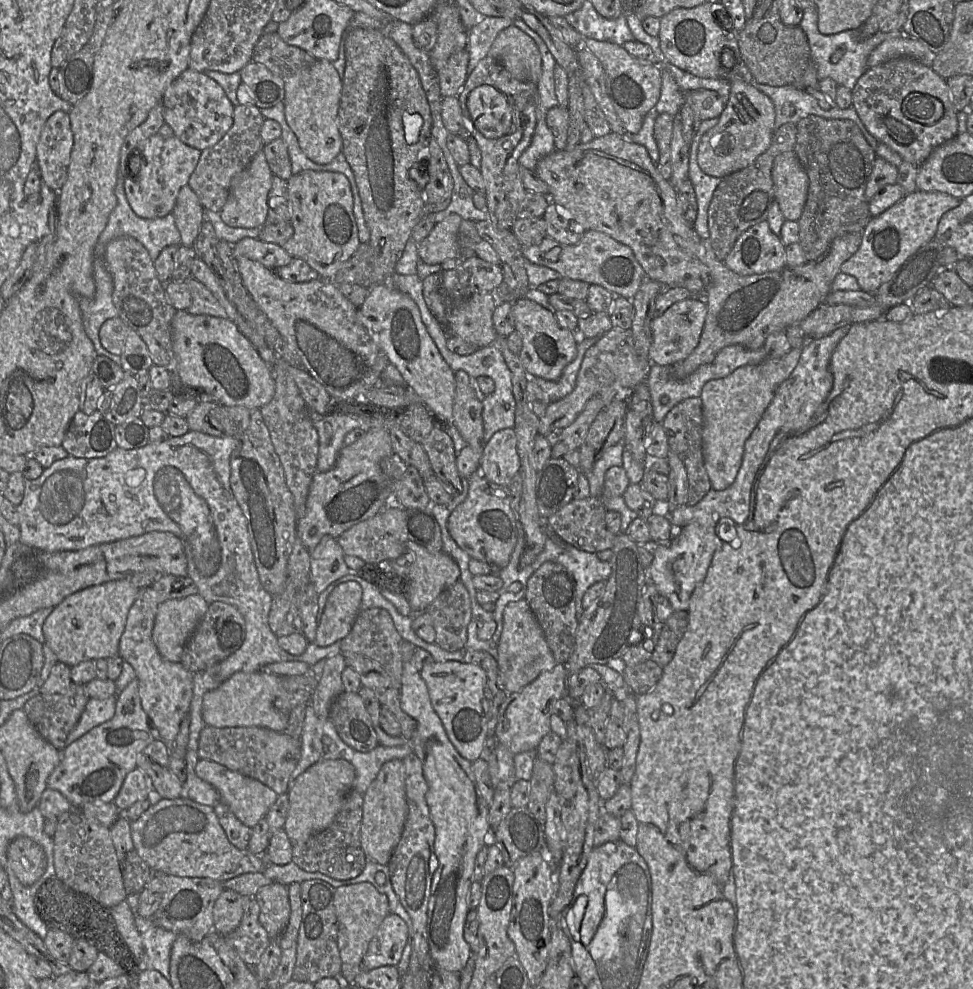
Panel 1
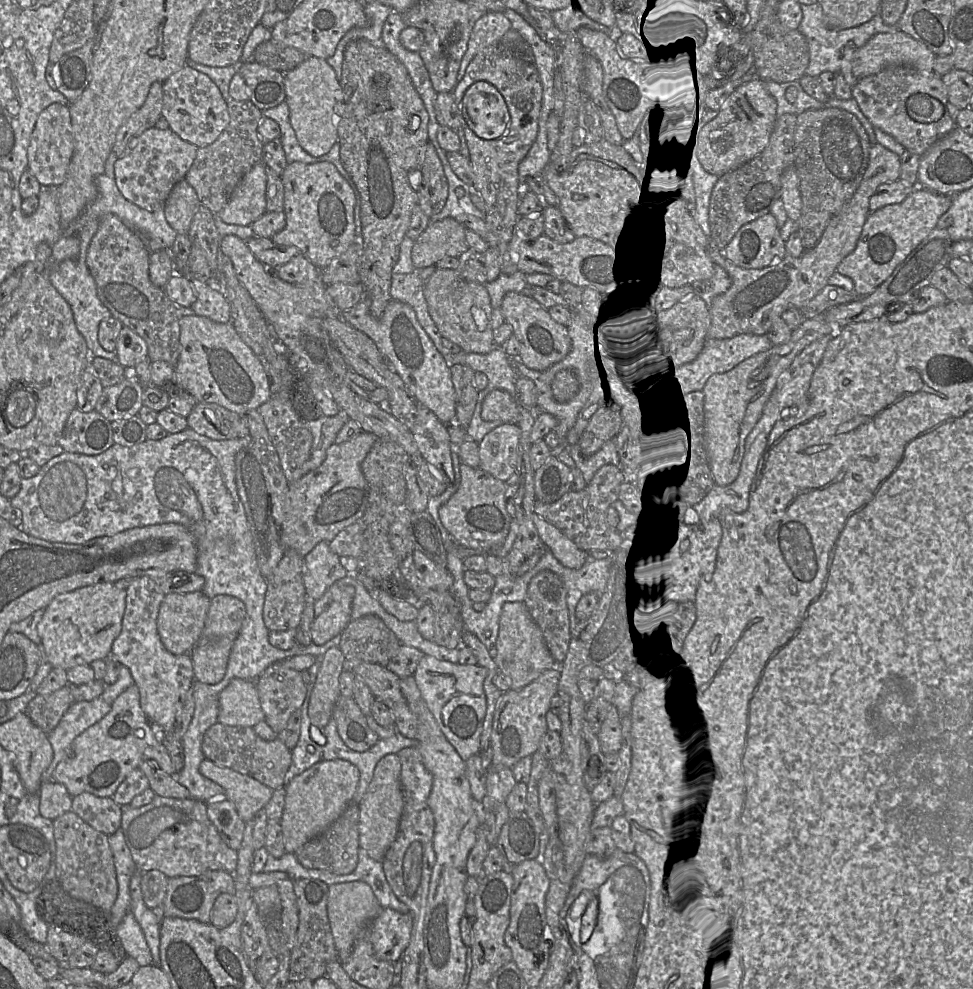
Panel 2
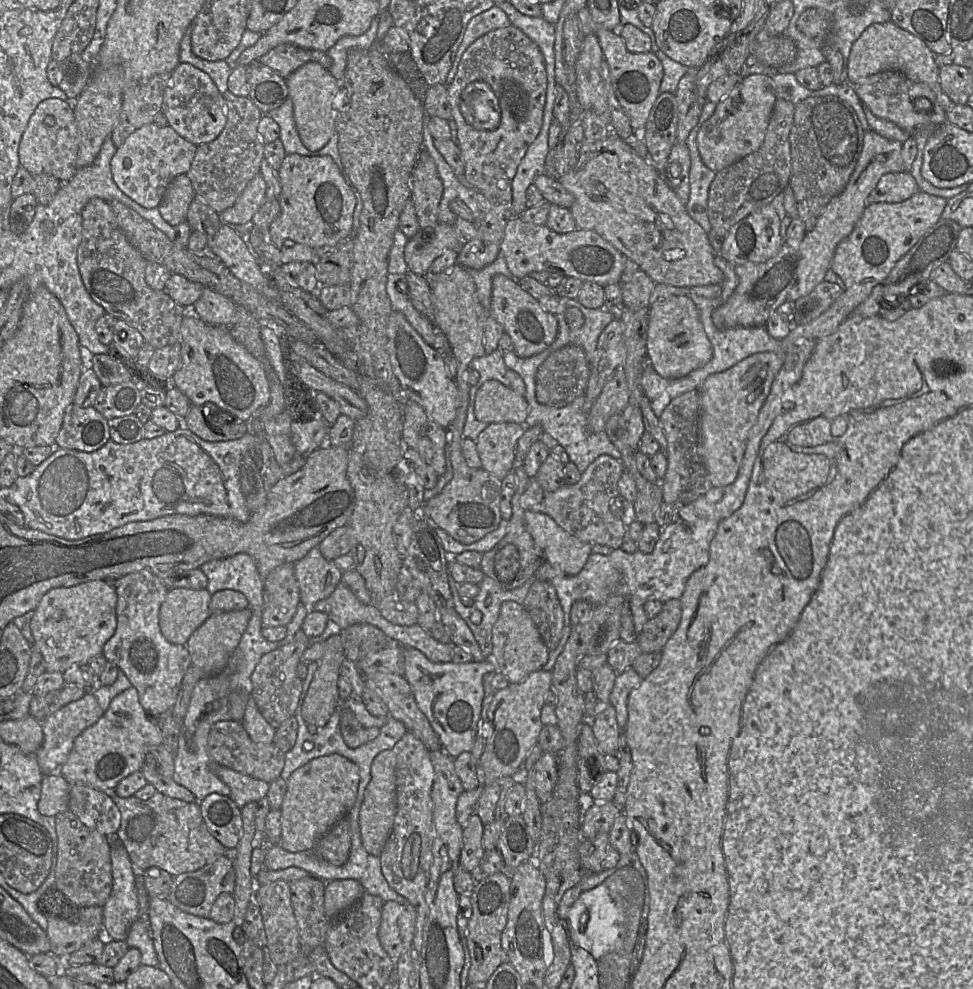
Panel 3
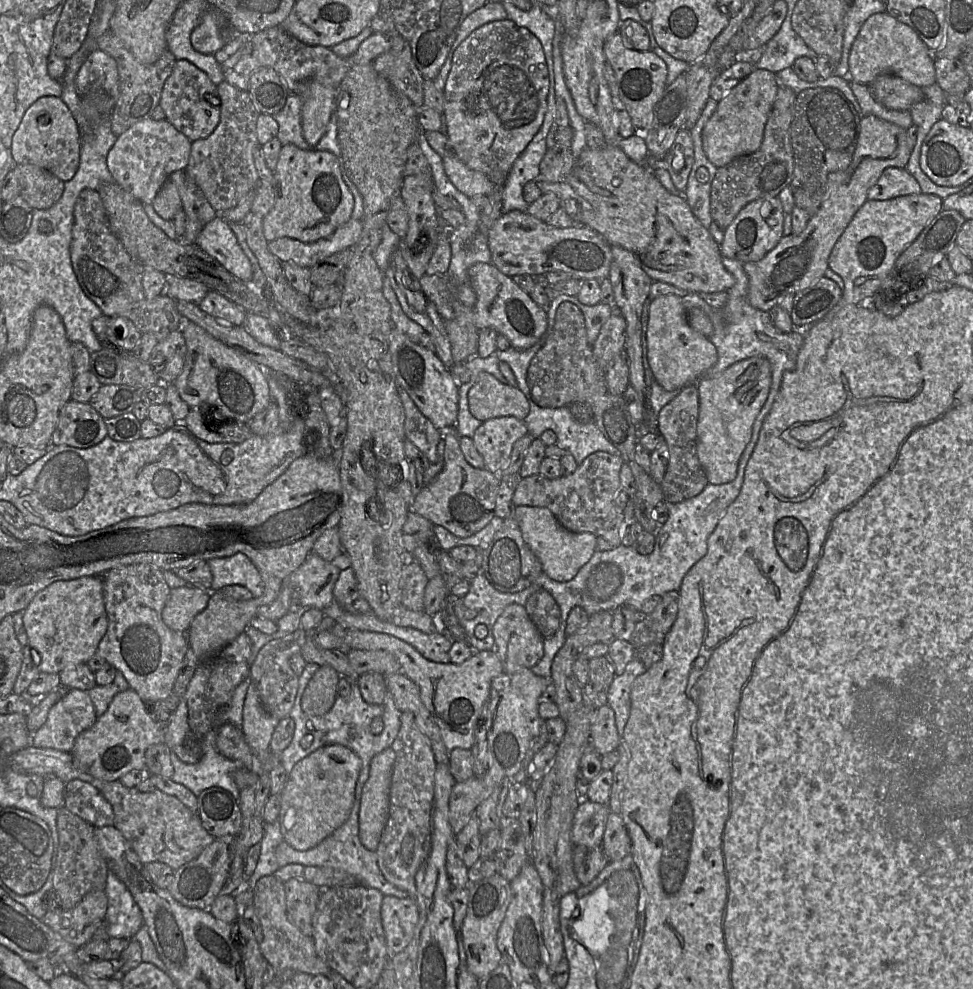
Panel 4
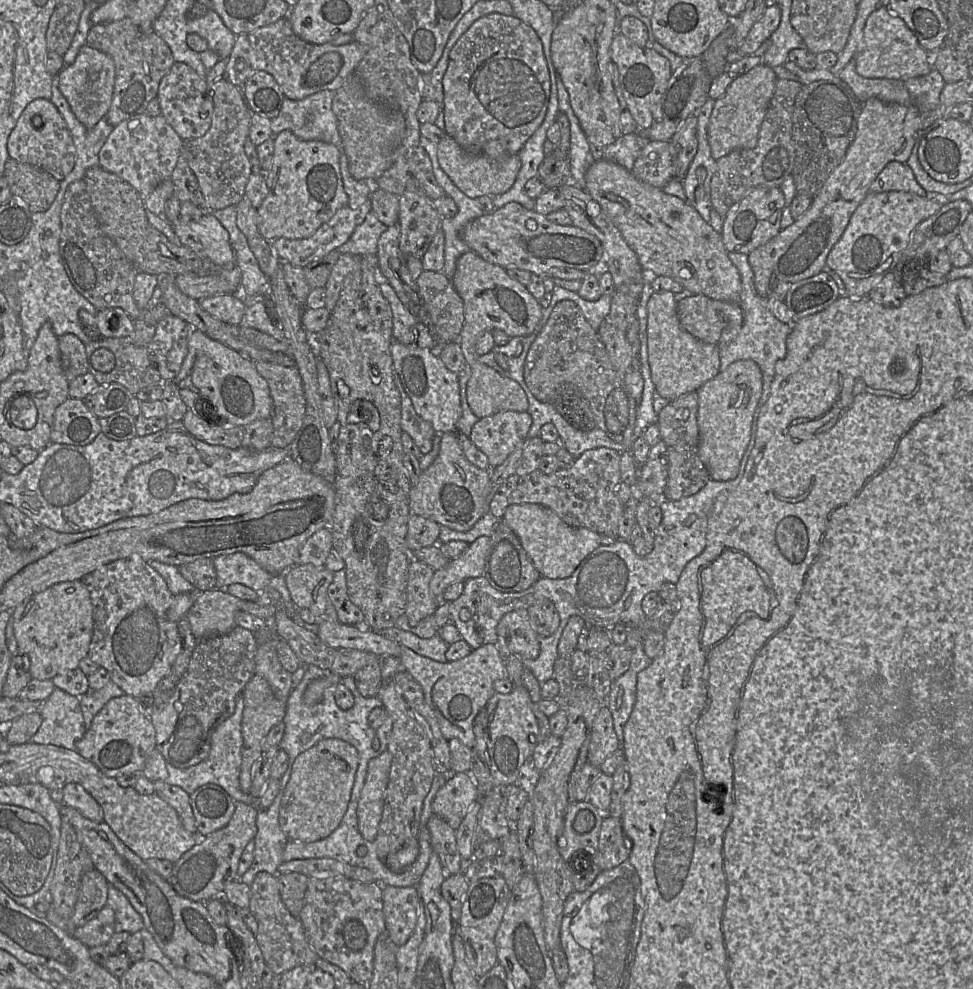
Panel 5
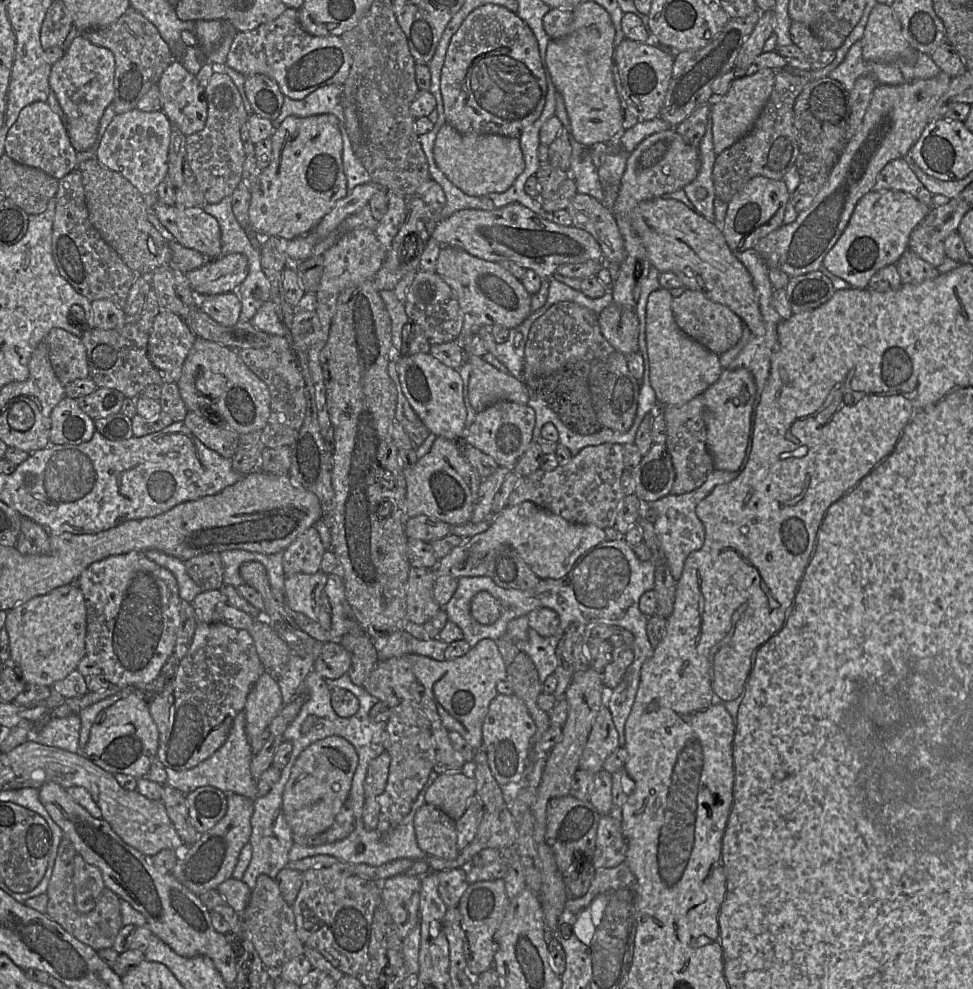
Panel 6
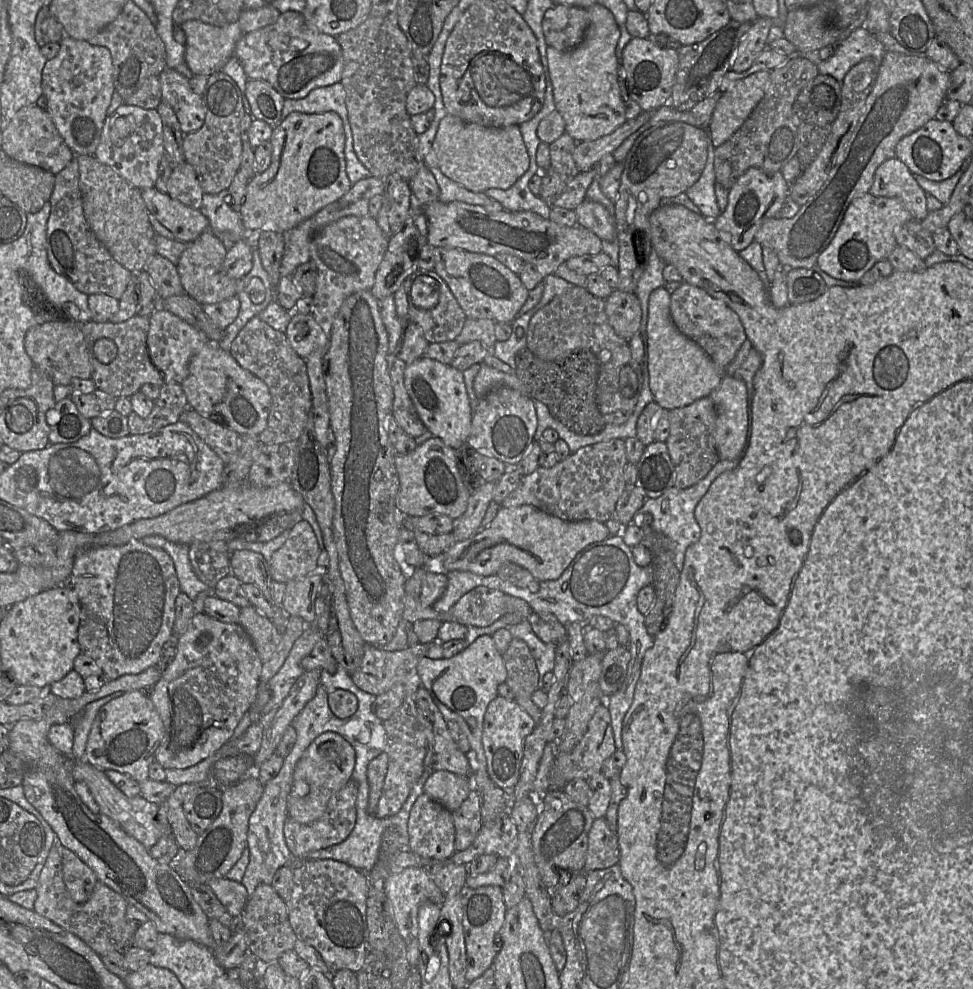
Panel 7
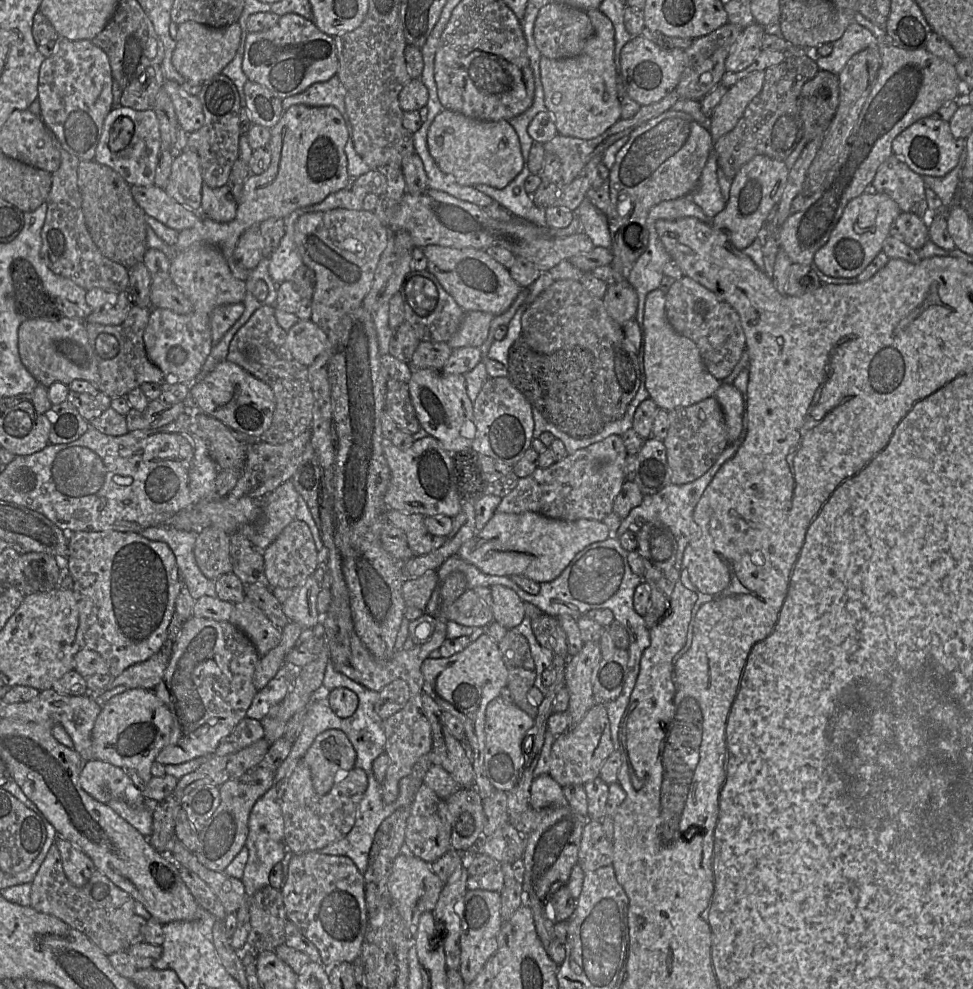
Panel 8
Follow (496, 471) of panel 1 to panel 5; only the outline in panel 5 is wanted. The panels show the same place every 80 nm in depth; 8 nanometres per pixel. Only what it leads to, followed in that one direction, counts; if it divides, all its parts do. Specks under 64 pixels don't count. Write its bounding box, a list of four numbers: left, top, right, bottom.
[468,411,531,468]

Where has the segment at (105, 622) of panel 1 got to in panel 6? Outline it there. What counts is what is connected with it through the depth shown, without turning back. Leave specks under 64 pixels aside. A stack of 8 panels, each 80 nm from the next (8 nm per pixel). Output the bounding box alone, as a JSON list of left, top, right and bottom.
[4,581,86,687]

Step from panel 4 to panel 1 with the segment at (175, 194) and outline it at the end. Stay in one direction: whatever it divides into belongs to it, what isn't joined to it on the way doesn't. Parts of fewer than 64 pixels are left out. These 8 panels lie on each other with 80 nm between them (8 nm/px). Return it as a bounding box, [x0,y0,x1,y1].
[171,184,205,247]

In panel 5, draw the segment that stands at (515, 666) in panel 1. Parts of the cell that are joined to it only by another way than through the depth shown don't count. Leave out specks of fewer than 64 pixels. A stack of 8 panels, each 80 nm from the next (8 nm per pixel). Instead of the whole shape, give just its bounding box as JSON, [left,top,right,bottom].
[497,609,540,659]

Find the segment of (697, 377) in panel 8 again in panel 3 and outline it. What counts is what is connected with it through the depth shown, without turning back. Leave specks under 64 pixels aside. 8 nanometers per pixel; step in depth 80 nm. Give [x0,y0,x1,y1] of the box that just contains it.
[647,296,713,379]

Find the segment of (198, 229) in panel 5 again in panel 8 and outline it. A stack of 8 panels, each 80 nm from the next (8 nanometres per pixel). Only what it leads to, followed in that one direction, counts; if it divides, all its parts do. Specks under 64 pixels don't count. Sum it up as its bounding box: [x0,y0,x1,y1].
[131,184,202,232]

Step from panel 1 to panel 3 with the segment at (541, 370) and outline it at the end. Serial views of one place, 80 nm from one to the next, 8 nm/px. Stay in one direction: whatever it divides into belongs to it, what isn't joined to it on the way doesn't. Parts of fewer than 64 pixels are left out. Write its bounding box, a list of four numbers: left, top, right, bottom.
[490,274,558,358]

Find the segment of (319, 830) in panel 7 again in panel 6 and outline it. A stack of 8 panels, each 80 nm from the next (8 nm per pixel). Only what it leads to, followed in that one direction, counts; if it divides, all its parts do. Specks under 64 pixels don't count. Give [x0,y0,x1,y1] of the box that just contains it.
[293,795,354,846]

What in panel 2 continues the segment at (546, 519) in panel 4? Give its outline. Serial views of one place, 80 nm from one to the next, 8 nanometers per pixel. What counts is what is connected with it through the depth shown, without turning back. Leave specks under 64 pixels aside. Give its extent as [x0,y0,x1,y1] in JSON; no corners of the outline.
[532,513,588,569]

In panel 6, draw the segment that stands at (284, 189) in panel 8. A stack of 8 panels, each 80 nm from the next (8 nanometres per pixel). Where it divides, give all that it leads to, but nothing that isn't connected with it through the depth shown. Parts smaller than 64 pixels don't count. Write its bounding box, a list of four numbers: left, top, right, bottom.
[249,114,347,239]

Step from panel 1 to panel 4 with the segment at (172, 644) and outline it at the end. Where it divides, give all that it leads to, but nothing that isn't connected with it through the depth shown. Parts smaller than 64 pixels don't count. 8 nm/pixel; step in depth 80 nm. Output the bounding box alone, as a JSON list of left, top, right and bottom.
[162,585,210,633]

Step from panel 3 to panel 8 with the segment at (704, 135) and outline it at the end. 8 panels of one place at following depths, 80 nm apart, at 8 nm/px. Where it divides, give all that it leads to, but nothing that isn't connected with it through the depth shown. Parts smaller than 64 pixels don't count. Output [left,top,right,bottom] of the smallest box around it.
[710,71,764,142]

